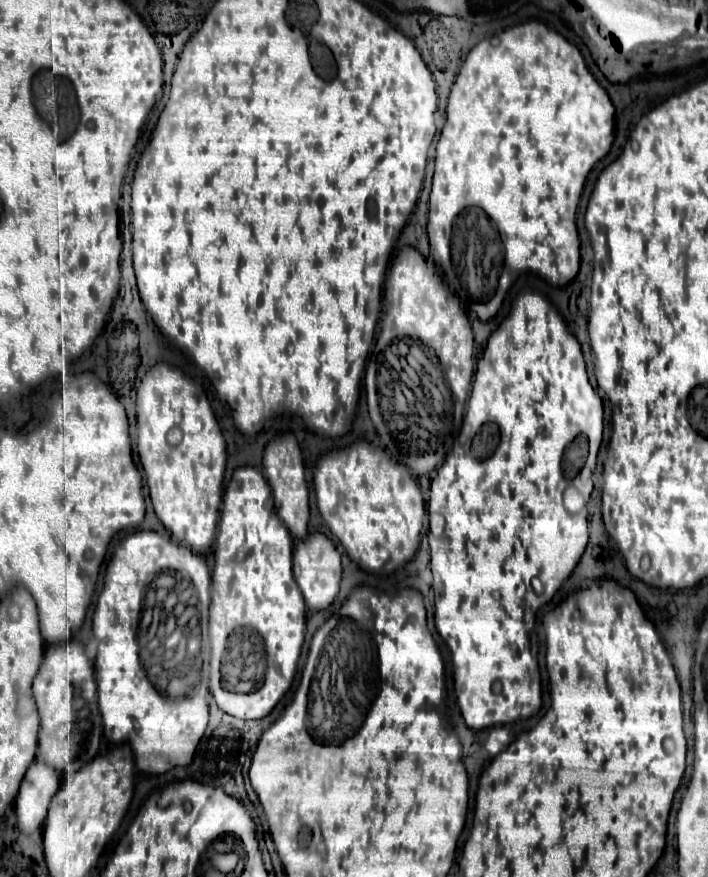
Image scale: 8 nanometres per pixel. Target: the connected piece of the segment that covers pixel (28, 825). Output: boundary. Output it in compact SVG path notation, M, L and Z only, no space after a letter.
M38 749L34 762L26 770L26 776L20 784L20 792L16 796L16 814L18 826L24 834L40 830L46 820L48 804L56 794L62 782L62 776L76 772L58 772L52 766L44 764L38 756Z

